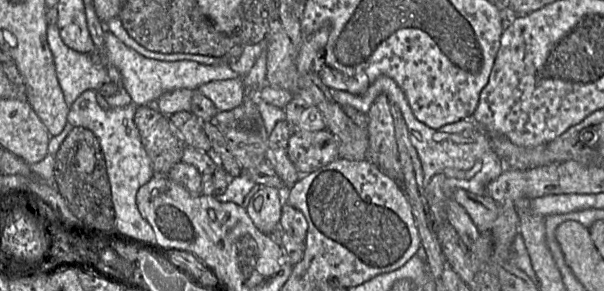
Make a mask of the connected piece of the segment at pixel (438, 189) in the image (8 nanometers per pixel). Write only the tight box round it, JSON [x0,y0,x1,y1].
[331,76,504,224]

